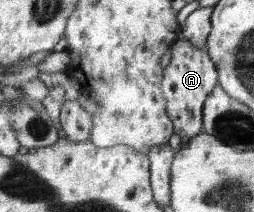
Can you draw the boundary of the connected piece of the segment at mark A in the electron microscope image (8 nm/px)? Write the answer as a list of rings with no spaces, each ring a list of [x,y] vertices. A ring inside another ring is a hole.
[[[181,34],[172,46],[169,63],[164,68],[162,89],[167,97],[167,112],[174,121],[174,131],[179,137],[189,139],[203,132],[203,113],[209,95],[219,84],[220,75],[211,54],[206,49],[194,46],[194,43]]]

